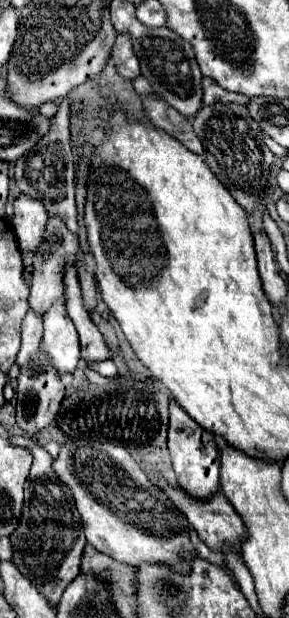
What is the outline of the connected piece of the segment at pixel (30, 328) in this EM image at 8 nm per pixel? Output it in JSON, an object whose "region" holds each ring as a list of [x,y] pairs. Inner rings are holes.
{"region":[[[29,310],[23,320],[23,338],[21,338],[21,350],[17,356],[19,366],[25,366],[29,362],[29,356],[39,350],[41,336],[43,336],[43,318],[35,316],[35,312]]]}

